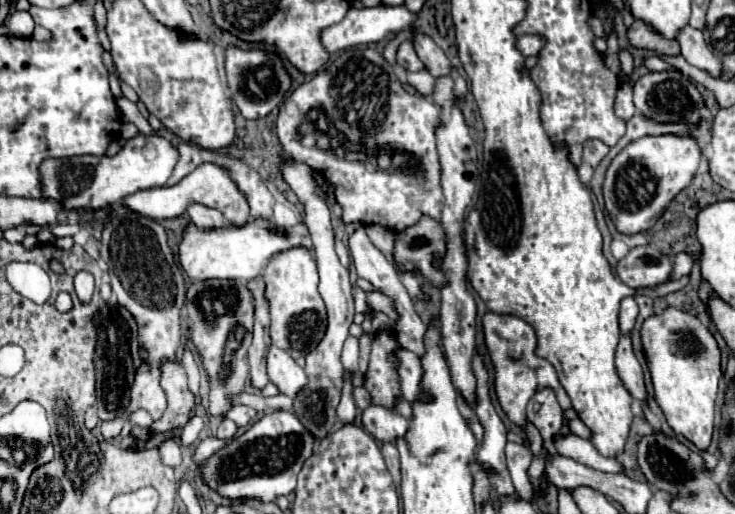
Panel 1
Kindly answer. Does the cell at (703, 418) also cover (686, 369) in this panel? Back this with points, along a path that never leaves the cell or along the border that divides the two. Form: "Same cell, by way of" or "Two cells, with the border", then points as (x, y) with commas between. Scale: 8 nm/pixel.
Same cell, by way of (685, 403)

